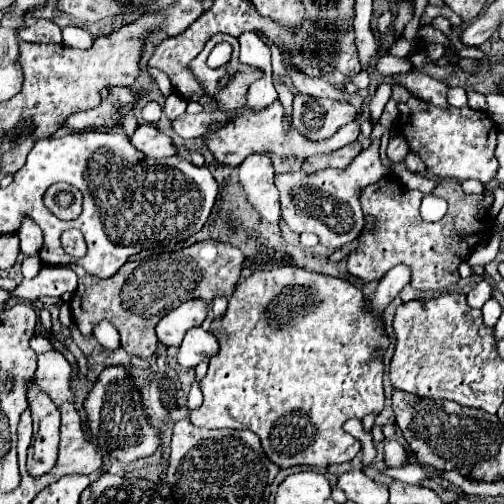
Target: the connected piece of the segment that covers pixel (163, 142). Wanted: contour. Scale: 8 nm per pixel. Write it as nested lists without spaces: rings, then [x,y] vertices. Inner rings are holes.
[[[142,124],[130,140],[140,152],[144,152],[146,156],[152,156],[152,158],[178,154],[176,146],[172,144],[172,138],[162,134],[160,130],[156,130],[152,124]]]

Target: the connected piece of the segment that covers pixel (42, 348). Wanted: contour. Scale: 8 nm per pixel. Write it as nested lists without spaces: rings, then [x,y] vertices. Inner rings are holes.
[[[34,335],[30,339],[29,344],[36,353],[48,352],[48,350],[56,350],[56,346],[53,346],[45,336],[41,335]]]

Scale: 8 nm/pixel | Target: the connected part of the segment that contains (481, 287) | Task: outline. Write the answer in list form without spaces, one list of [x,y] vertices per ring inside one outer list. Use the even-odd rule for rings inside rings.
[[[482,280],[482,282],[478,282],[470,292],[468,292],[468,304],[472,306],[472,308],[482,308],[484,306],[484,302],[490,298],[490,284],[486,282],[486,280]]]

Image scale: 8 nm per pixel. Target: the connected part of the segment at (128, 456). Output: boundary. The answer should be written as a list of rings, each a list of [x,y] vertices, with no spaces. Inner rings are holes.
[[[110,366],[100,374],[100,378],[94,382],[84,402],[84,408],[88,414],[88,426],[96,444],[112,458],[118,458],[120,462],[128,464],[128,462],[134,462],[136,458],[154,454],[156,448],[160,446],[160,434],[148,422],[142,410],[140,392],[122,366]]]

